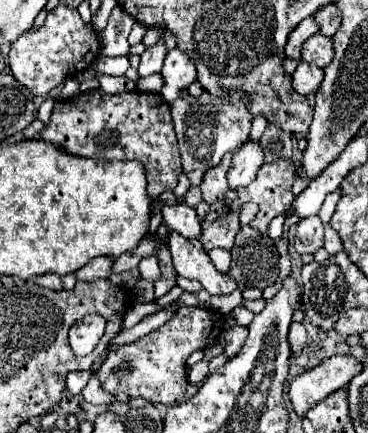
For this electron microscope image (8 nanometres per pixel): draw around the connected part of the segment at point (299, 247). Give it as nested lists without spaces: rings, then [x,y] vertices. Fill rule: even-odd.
[[[318,215],[306,217],[296,227],[296,251],[300,255],[304,253],[316,253],[324,245],[324,227]]]

